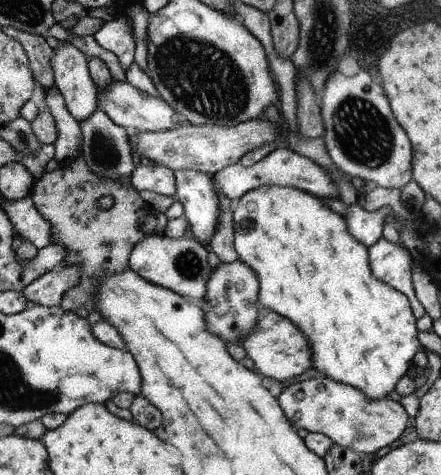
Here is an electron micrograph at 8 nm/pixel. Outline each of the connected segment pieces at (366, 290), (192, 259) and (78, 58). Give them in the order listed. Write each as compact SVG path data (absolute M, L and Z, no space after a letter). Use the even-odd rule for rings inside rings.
M268 185L258 187L245 192L235 202L233 209L233 239L239 259L244 261L245 265L253 268L259 278L259 301L261 306L264 306L264 311L274 311L282 317L289 318L293 325L296 325L297 329L301 330L301 333L307 338L309 349L313 352L312 368L317 374L324 372L327 377L352 385L354 388L361 390L361 393L364 393L365 397L369 399L383 399L388 392L395 390L396 383L406 375L408 367L414 364L414 355L418 352L418 349L422 349L422 345L418 341L419 328L417 327L417 319L412 313L408 297L374 276L369 263L369 248L366 248L362 242L358 242L348 232L344 216L340 216L330 206L326 206L320 198L316 198L316 196L312 196L308 192L290 188L290 186Z
M151 233L144 235L143 239L132 247L129 266L153 285L205 300L205 284L212 270L208 263L208 252L206 245L199 243L189 234L176 239L165 234Z
M61 43L51 58L54 85L78 122L88 118L98 108L97 87L90 77L88 62L88 56L72 43Z

